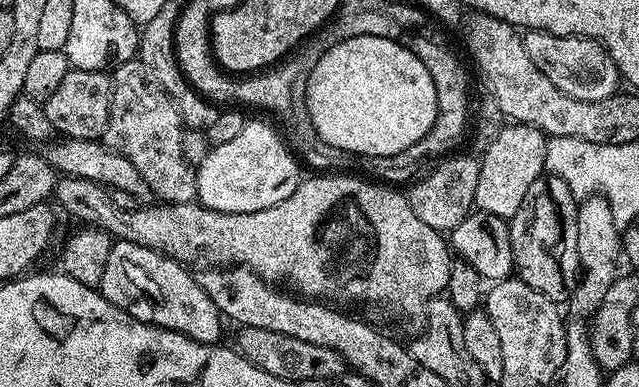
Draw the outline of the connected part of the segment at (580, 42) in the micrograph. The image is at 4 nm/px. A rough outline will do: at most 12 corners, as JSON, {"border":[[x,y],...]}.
{"border":[[522,33],[524,51],[564,95],[607,101],[618,68],[591,37]]}

